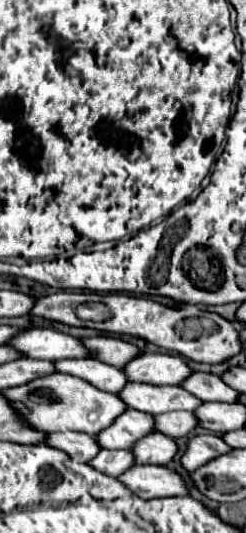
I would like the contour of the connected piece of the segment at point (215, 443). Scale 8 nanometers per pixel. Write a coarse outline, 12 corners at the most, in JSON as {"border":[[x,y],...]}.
{"border":[[196,435],[178,463],[186,471],[230,451],[218,435]]}

